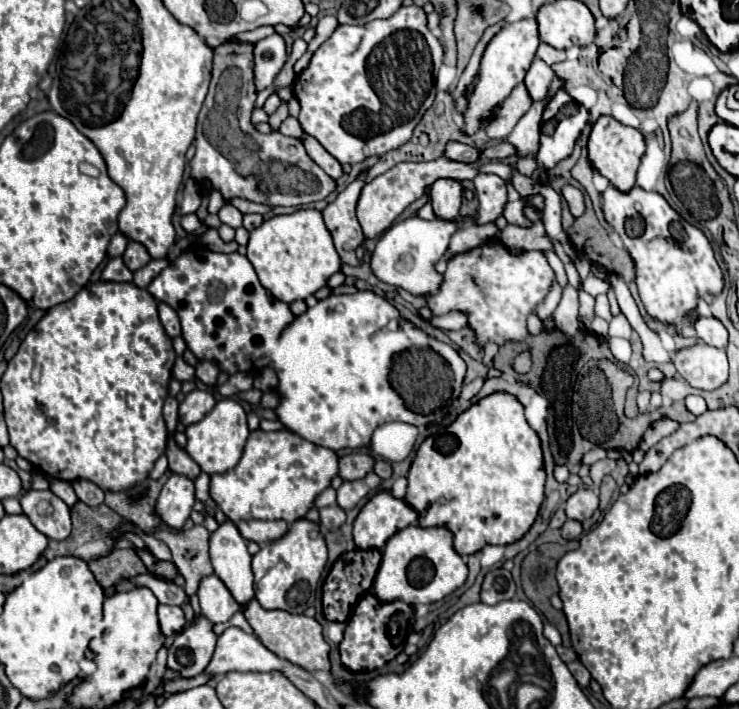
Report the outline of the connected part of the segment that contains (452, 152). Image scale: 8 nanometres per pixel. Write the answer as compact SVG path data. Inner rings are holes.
M448 141L444 147L444 157L450 161L462 161L462 163L476 163L480 159L480 149L458 143L458 141Z

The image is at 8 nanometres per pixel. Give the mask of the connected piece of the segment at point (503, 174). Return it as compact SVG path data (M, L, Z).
M489 162L479 168L480 173L494 173L501 177L505 182L512 179L512 168L510 165L501 162Z

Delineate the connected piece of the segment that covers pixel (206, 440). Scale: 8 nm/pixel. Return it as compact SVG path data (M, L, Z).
M222 399L214 405L214 409L198 423L186 427L186 435L188 435L188 443L186 443L186 451L190 453L190 457L200 465L200 469L208 475L214 473L226 473L230 471L242 457L246 439L250 435L248 429L247 414L242 405L234 399Z

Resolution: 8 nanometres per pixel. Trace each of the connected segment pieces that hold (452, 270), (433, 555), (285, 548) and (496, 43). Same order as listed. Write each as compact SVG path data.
M490 241L450 259L440 291L426 301L434 315L444 315L452 309L466 311L470 315L468 323L476 331L480 345L486 341L502 345L506 341L520 341L528 335L526 315L546 297L552 279L554 271L546 263L542 251L512 255L500 241Z
M410 525L398 531L388 543L380 549L382 563L374 579L374 595L382 603L406 601L406 605L430 605L442 601L446 595L464 585L468 567L462 557L452 547L452 533L446 527L422 529Z
M310 519L294 521L286 535L264 545L252 556L254 593L264 609L282 609L290 613L304 613L314 605L318 593L318 581L328 563L328 549L320 525Z
M522 19L522 21L510 23L500 33L494 35L494 39L488 43L488 47L482 55L478 81L474 85L474 91L470 95L470 101L468 101L468 107L466 107L466 113L464 113L466 133L476 133L480 127L484 127L488 123L490 111L496 105L500 105L518 83L524 81L524 75L530 69L530 63L536 55L538 43L540 43L538 23L534 19Z

